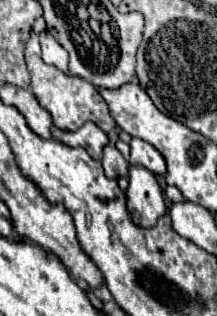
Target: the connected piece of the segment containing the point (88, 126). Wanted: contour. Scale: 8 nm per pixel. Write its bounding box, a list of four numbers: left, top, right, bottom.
[52,123,108,159]

